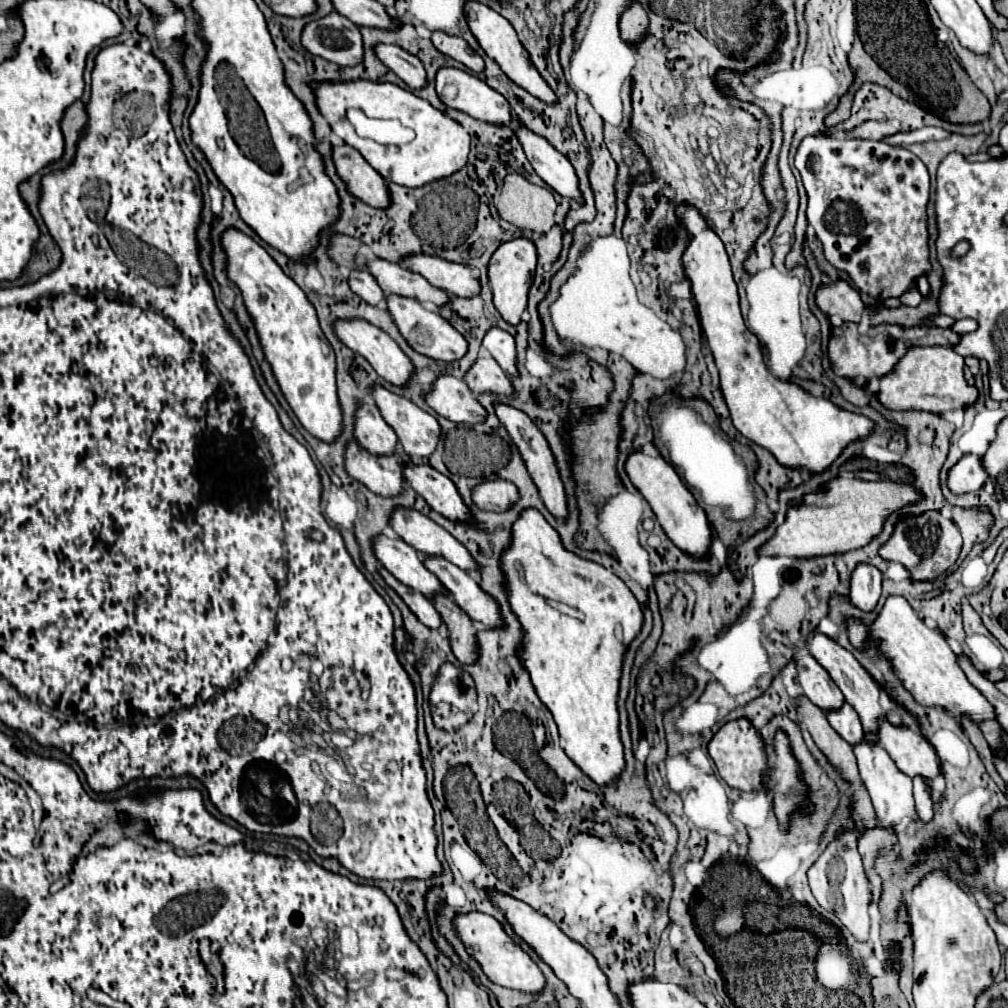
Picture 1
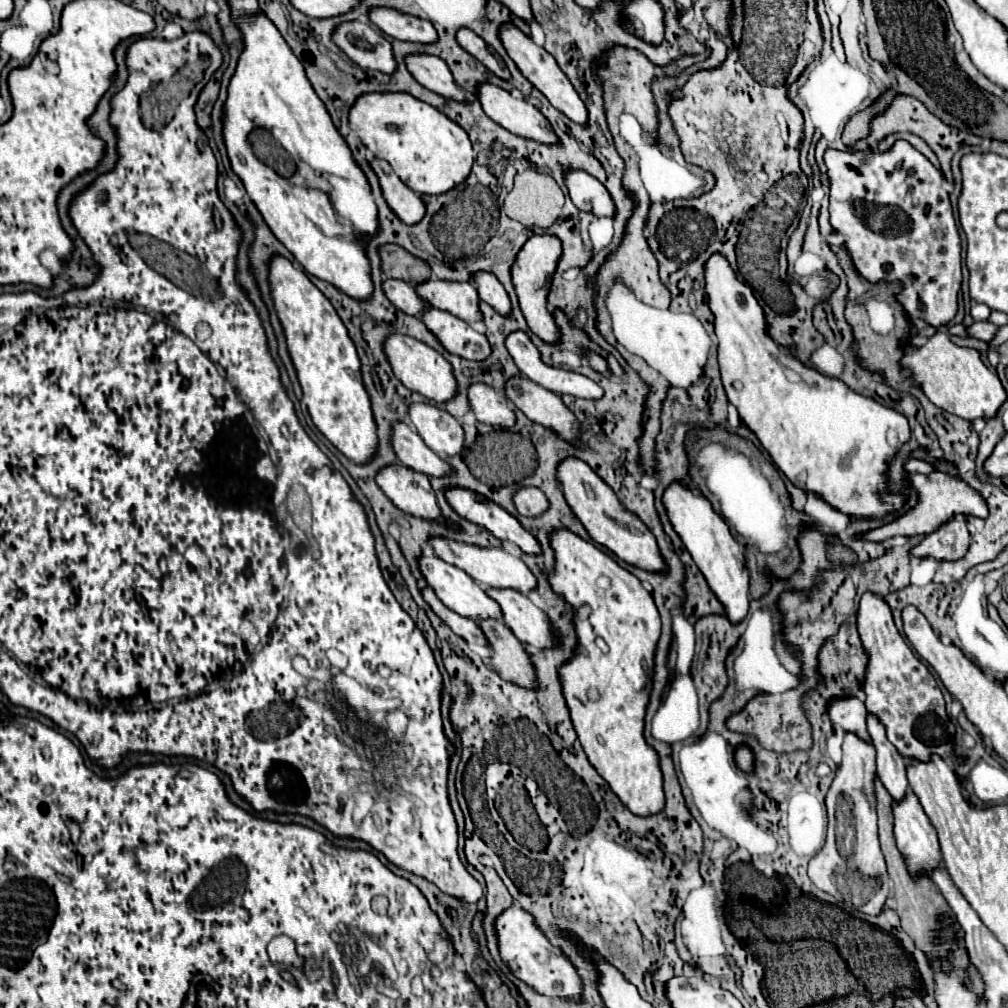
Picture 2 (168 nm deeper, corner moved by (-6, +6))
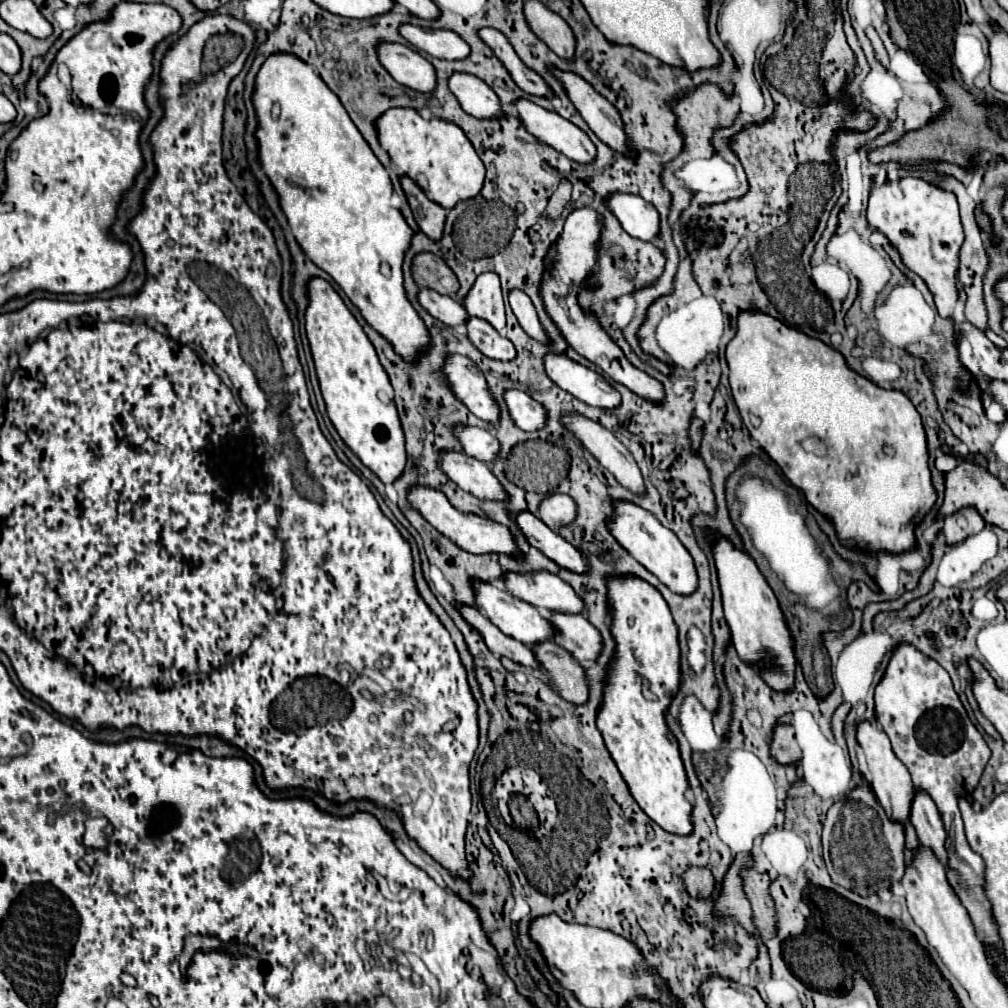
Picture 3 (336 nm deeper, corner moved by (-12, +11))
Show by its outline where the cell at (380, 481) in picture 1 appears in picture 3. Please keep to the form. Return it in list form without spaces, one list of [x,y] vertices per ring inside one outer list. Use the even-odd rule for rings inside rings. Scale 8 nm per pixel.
[[[412,484],[406,492],[410,506],[414,510],[418,510],[422,514],[424,520],[428,520],[440,534],[444,534],[446,538],[450,538],[454,544],[458,544],[460,548],[474,552],[474,554],[482,554],[482,552],[504,552],[504,554],[514,554],[516,552],[516,544],[508,532],[508,528],[504,528],[502,524],[488,520],[488,518],[480,518],[476,514],[464,514],[460,510],[456,510],[448,498],[444,496],[444,492],[436,490],[436,488],[426,488],[422,484]]]

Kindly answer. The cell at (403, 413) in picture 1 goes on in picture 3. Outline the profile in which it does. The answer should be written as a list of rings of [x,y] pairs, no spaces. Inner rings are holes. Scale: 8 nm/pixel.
[[[454,424],[452,434],[460,442],[462,452],[476,458],[476,460],[482,460],[482,462],[490,464],[492,458],[498,454],[498,448],[500,448],[498,440],[484,428]]]

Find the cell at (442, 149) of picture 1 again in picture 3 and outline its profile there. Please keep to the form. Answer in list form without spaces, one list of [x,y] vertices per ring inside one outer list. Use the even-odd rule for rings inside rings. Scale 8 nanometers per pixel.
[[[390,108],[378,116],[376,128],[378,140],[390,154],[390,160],[410,176],[432,202],[452,208],[456,202],[480,192],[484,182],[484,164],[462,128],[456,124],[438,118],[426,120],[414,108]]]

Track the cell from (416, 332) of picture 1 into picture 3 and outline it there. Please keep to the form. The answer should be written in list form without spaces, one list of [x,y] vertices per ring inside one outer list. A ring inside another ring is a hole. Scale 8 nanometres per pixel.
[[[470,316],[466,320],[466,330],[468,330],[468,340],[488,358],[496,360],[512,360],[516,356],[516,350],[512,342],[504,336],[500,336],[486,320]]]

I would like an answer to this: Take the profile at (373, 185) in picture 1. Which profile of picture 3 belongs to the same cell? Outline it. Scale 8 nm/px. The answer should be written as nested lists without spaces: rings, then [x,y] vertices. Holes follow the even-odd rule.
[[[408,176],[400,178],[400,186],[402,186],[404,194],[406,194],[408,206],[410,206],[412,214],[414,214],[414,220],[418,222],[420,230],[432,240],[442,238],[446,210],[440,204],[434,204],[432,200],[426,200],[426,194]]]

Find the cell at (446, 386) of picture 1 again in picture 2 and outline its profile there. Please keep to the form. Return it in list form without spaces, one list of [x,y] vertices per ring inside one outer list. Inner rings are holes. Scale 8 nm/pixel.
[[[474,383],[468,389],[470,405],[480,423],[510,429],[516,423],[516,413],[510,401],[498,393],[494,387],[484,383]]]

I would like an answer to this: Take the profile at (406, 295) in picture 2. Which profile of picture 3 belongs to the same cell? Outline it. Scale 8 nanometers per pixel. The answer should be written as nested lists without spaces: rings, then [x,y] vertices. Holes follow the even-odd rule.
[[[422,288],[418,292],[418,302],[422,304],[422,308],[428,314],[432,314],[436,320],[440,320],[448,326],[464,324],[468,318],[468,314],[460,302],[456,302],[452,296],[442,296],[442,294],[428,290],[428,288]]]

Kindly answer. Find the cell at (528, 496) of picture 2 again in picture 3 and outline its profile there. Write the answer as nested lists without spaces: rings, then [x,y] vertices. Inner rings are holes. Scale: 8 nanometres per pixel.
[[[548,494],[540,508],[538,508],[538,518],[552,530],[558,530],[562,524],[572,522],[576,516],[576,504],[570,496],[566,494]]]

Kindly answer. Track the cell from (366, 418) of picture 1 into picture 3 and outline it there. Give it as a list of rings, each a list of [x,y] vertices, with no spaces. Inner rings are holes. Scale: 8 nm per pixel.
[[[442,450],[438,454],[440,470],[456,482],[462,490],[474,494],[480,500],[504,500],[504,488],[494,478],[490,468],[480,460],[468,458],[458,450]]]

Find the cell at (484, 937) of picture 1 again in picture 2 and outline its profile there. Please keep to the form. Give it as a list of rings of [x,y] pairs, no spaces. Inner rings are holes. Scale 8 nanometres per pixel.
[[[518,907],[506,909],[496,919],[496,933],[498,933],[498,945],[504,961],[512,969],[512,973],[534,987],[542,995],[552,997],[566,997],[572,1001],[582,999],[582,979],[576,971],[576,967],[570,963],[568,957],[564,957],[560,947],[554,947],[548,937],[538,929],[534,917]]]

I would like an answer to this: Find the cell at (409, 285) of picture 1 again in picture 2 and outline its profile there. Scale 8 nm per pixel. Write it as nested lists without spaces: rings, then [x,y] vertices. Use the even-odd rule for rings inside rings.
[[[426,281],[416,285],[416,291],[424,301],[432,307],[448,311],[466,323],[482,323],[480,297],[472,283],[456,283],[456,281]]]

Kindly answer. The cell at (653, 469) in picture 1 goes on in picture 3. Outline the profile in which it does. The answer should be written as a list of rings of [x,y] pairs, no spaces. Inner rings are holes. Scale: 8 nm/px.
[[[706,530],[708,542],[712,546],[712,556],[718,572],[718,582],[720,582],[720,592],[722,592],[722,604],[724,604],[724,616],[726,622],[732,630],[732,644],[736,652],[740,654],[742,660],[746,662],[760,662],[762,652],[768,652],[766,656],[778,664],[778,670],[774,672],[764,672],[764,680],[768,682],[770,688],[774,690],[790,690],[792,680],[794,680],[794,664],[796,664],[796,654],[794,654],[794,642],[792,636],[786,628],[782,610],[778,606],[778,600],[764,580],[762,572],[758,570],[754,558],[744,552],[742,548],[736,548],[726,536]]]

